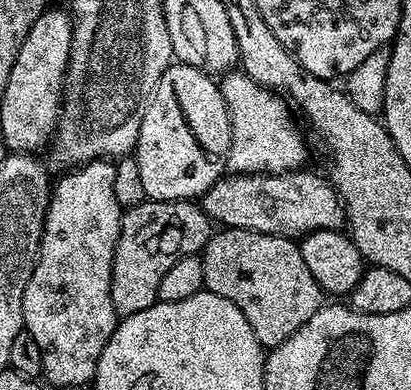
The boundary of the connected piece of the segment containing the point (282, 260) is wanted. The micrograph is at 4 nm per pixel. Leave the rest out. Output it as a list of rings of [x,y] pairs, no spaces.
[[[227,227],[210,234],[201,255],[204,290],[227,297],[251,325],[262,348],[278,347],[323,305],[321,287],[311,277],[300,246],[282,235]]]

